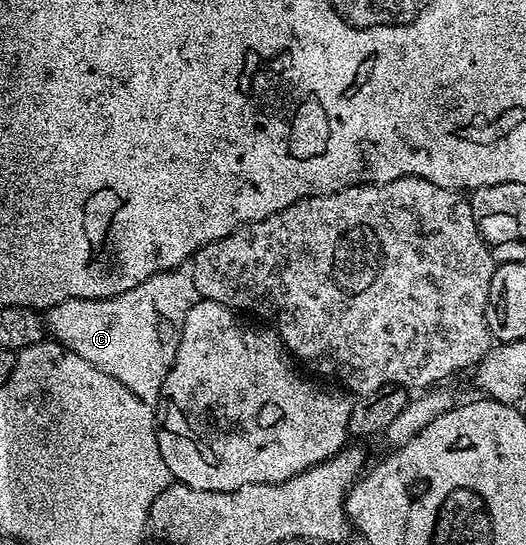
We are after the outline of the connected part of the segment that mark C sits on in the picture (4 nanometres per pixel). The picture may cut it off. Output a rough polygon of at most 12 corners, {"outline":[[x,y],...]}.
{"outline":[[182,267],[72,297],[52,340],[155,403],[198,300]]}

